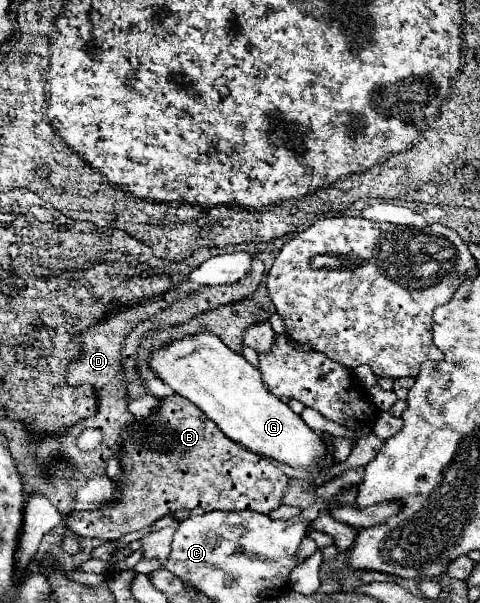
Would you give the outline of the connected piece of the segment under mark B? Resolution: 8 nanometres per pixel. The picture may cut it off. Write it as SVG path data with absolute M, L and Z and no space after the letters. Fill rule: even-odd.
M181 395L161 397L155 411L145 419L135 419L127 425L123 433L123 441L117 451L121 473L113 477L117 483L117 497L93 511L71 511L63 517L63 525L81 537L97 537L103 541L121 539L125 533L139 531L143 527L153 525L157 519L175 513L177 509L191 511L239 511L251 509L269 515L281 505L281 487L287 487L285 475L281 477L281 469L275 467L269 459L233 443L227 435L221 435L219 427L189 399Z

